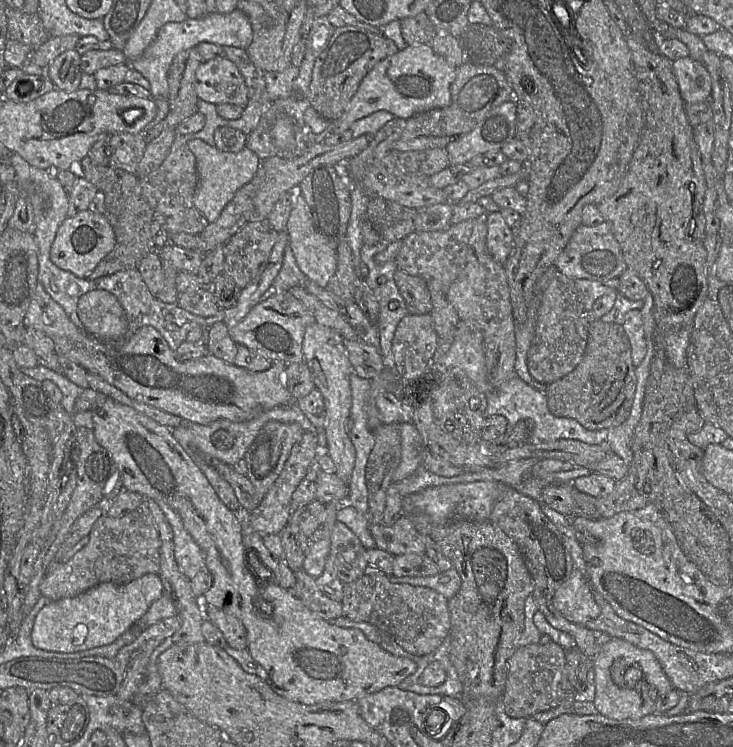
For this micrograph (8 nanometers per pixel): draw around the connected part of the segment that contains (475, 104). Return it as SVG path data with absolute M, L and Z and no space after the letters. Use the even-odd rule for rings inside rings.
M465 60L457 68L450 92L449 106L417 113L406 119L405 128L392 150L424 151L445 148L453 139L474 129L491 109L513 99L512 87L502 69L495 65L475 64L469 60Z

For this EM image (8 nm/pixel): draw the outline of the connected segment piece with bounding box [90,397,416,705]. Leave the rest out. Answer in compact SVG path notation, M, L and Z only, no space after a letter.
M107 398L102 404L98 404L93 409L90 410L92 413L93 419L93 432L96 438L96 441L110 454L114 463L116 464L118 471L120 473L120 479L122 481L123 487L131 492L136 492L144 496L145 499L152 499L154 501L163 501L169 507L171 507L175 512L179 514L182 519L183 525L188 533L192 536L194 541L198 544L201 550L204 553L205 563L209 573L212 575L212 585L211 588L203 595L201 598L201 602L204 605L212 605L217 609L224 611L227 614L235 616L238 618L242 624L244 625L247 633L247 650L253 657L253 659L260 664L265 671L267 672L266 682L271 687L271 689L277 693L278 695L290 700L292 702L297 702L305 705L314 705L321 702L346 702L346 701L354 701L357 700L367 694L371 694L377 691L380 691L386 687L397 687L403 680L405 680L408 676L413 674L416 671L416 663L411 659L405 657L399 657L392 655L382 649L378 644L370 641L364 635L361 630L351 629L351 628L342 628L332 624L329 621L326 621L316 615L313 611L311 611L305 604L297 597L291 595L286 590L281 588L279 585L274 583L268 583L268 580L260 579L260 574L258 574L255 568L251 569L248 566L248 562L246 560L246 553L243 545L243 538L241 534L240 524L234 514L233 511L229 510L225 504L220 500L217 493L210 485L204 473L198 467L198 465L193 460L193 456L190 455L174 438L172 434L172 429L167 426L161 425L151 419L150 417L136 411L135 409L121 404L111 398Z

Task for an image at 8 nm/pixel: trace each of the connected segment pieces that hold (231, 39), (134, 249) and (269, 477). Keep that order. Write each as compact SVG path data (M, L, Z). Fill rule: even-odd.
M235 9L229 14L213 12L201 18L187 18L182 22L166 23L160 28L156 38L144 53L130 63L130 69L125 75L124 82L137 84L149 90L153 99L167 98L168 71L178 53L195 48L196 45L203 42L247 50L253 41L253 36L253 28L247 15L239 9Z
M87 155L80 162L73 162L69 171L77 177L84 177L105 196L105 217L111 224L116 238L113 250L107 254L87 277L90 280L111 275L116 272L137 268L141 260L150 252L157 251L150 226L154 220L154 211L143 195L140 179L130 172L102 166L92 161Z
M270 421L261 428L244 456L246 476L258 495L264 496L269 491L303 433L298 423Z

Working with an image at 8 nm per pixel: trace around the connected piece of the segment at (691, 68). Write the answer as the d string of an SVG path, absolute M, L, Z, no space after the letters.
M687 56L672 60L672 67L685 103L710 103L712 79L701 61Z

